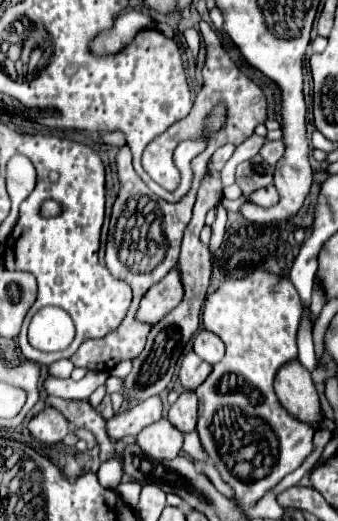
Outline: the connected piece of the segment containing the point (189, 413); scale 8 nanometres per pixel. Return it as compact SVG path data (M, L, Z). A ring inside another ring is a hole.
M183 392L169 408L169 422L181 432L195 430L197 424L197 396L195 392Z

